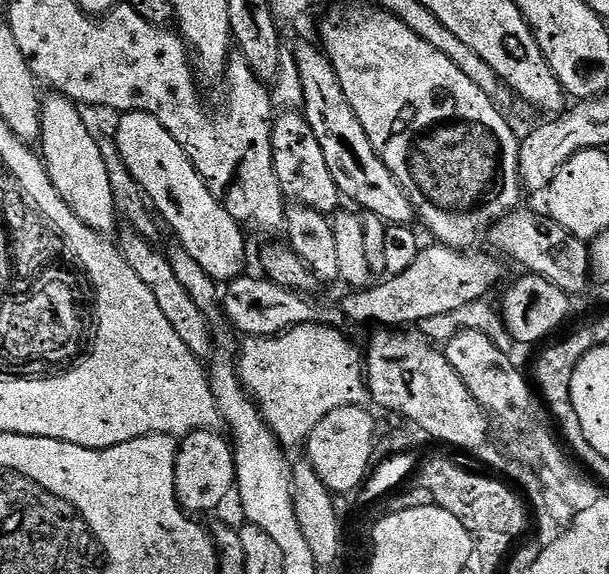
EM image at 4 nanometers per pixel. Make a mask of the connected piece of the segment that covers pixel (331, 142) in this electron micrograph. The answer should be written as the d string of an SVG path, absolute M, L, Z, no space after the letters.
M316 44L294 45L293 51L297 58L297 71L301 74L301 110L309 126L313 126L317 142L321 142L325 162L333 173L333 182L337 182L340 193L346 199L348 196L353 203L360 204L364 213L377 214L388 225L414 225L417 213L413 202L405 194L401 182L393 178L389 166L381 162L377 150L373 150L373 142L369 142L365 126L361 126L357 114L353 114L353 106L349 106L349 98L345 98L345 90L341 90L341 78L337 78L326 51Z

